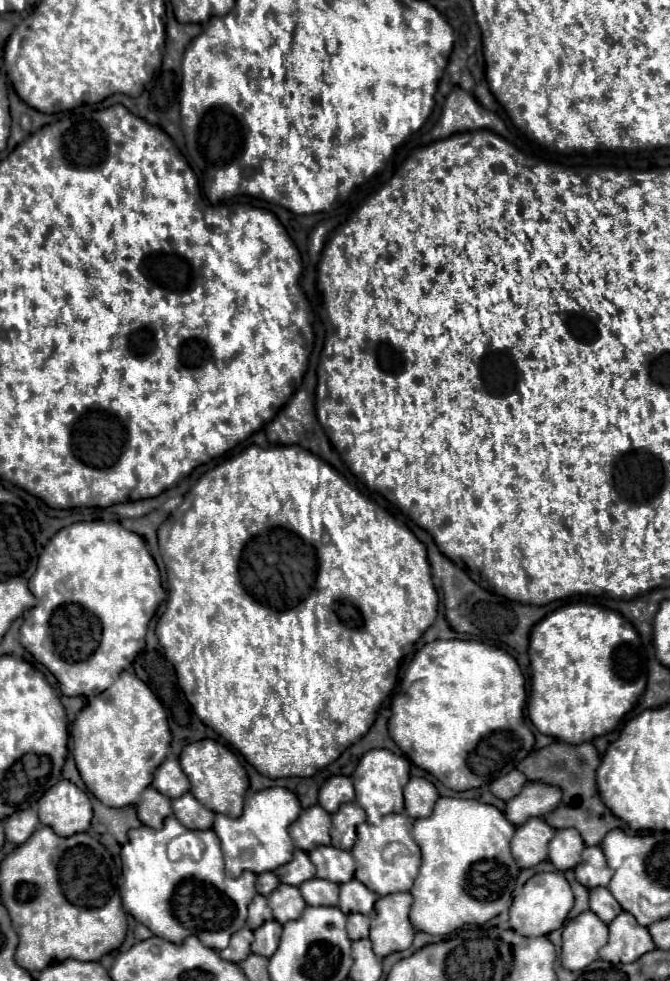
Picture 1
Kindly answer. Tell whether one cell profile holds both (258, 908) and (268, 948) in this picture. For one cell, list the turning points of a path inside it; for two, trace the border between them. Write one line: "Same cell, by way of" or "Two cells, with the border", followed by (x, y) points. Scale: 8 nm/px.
Two cells, with the border (253, 930), (258, 929), (260, 925), (263, 925), (266, 921), (271, 921), (273, 918)

